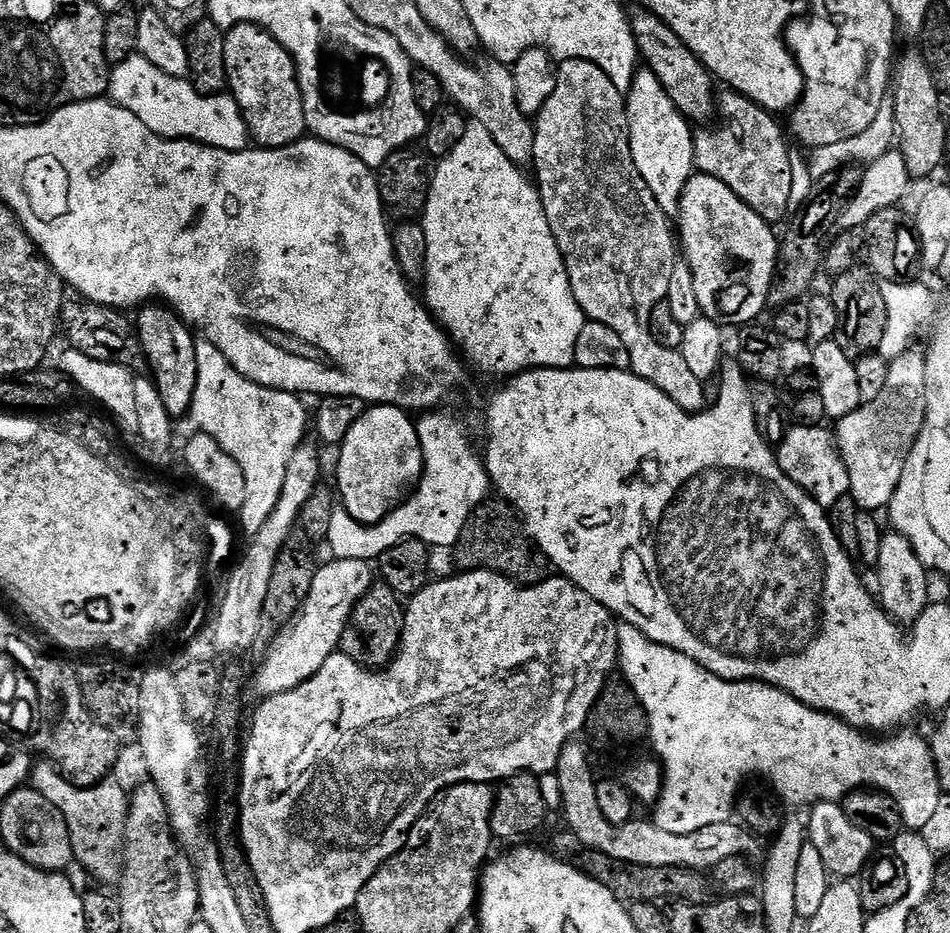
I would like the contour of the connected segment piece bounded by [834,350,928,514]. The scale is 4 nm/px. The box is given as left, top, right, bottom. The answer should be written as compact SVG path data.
M909 350L897 356L889 363L886 374L886 386L882 386L882 394L869 404L861 403L846 418L835 421L834 435L840 456L844 459L849 471L850 495L856 500L860 510L876 514L887 509L894 498L894 490L898 490L898 482L902 478L902 470L906 466L906 458L910 458L910 450L924 429L926 418L926 364L925 353Z

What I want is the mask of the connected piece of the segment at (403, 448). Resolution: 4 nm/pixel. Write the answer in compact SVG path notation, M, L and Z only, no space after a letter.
M392 404L369 407L339 445L335 484L338 500L350 518L359 524L381 524L407 501L424 475L424 455L416 433L416 420L408 416L411 415L405 409L395 408Z

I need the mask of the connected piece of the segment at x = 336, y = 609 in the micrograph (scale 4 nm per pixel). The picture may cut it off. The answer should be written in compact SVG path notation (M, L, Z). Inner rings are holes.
M329 559L329 564L321 563L314 574L314 582L310 586L310 594L299 615L287 626L281 628L280 632L271 637L268 648L268 657L260 664L260 669L256 672L256 677L251 677L250 688L257 692L260 698L272 695L286 694L287 691L294 690L299 684L304 684L326 662L326 658L338 651L340 640L344 636L344 631L352 619L352 612L356 608L357 602L369 592L374 583L374 568L367 560L337 560Z

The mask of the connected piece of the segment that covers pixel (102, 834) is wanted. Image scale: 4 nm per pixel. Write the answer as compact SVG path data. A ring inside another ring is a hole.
M50 760L39 761L30 777L30 786L66 818L75 863L81 864L94 879L113 882L119 881L122 876L122 849L130 803L129 793L116 779L108 777L94 788L76 787L61 775Z

